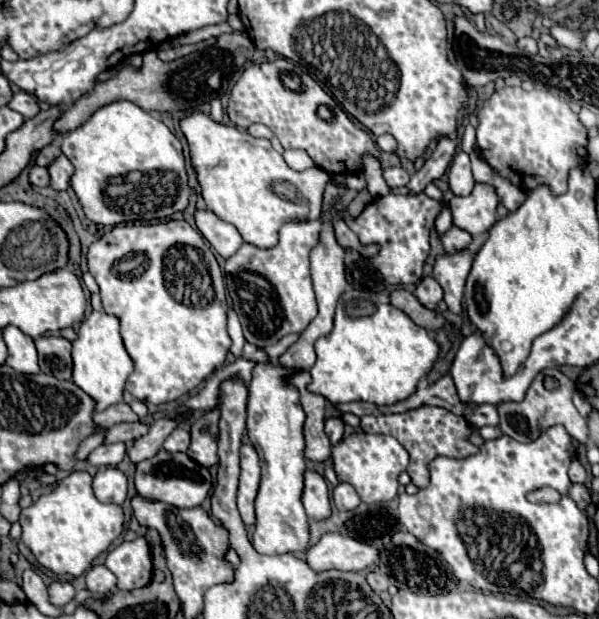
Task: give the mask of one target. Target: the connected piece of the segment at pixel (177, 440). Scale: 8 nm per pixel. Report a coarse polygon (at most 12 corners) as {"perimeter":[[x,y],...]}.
{"perimeter":[[183,427],[165,439],[165,451],[187,451],[191,441]]}

